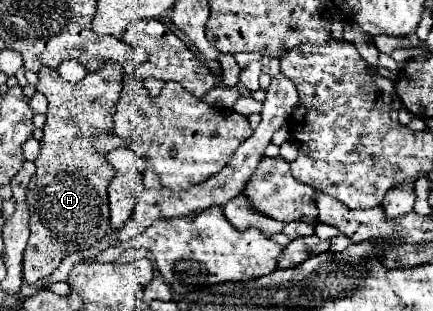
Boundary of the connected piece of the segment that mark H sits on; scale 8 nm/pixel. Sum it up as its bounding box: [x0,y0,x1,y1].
[24,65,122,283]

